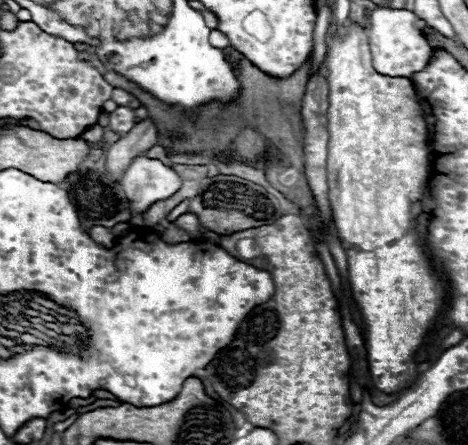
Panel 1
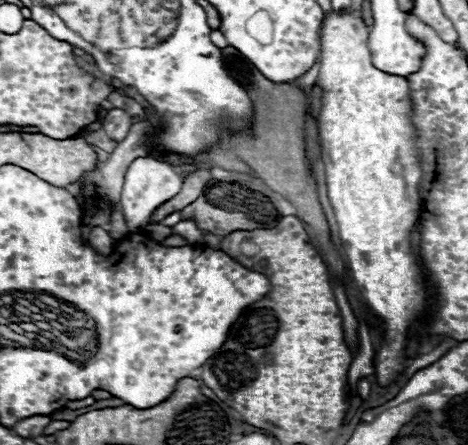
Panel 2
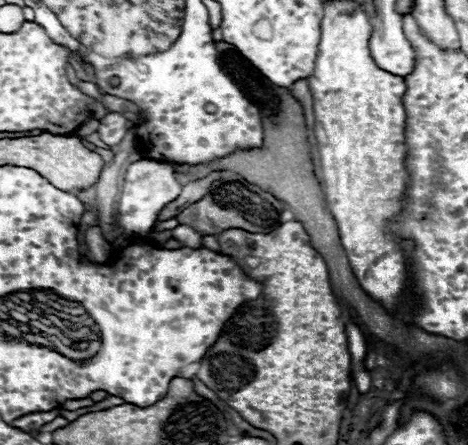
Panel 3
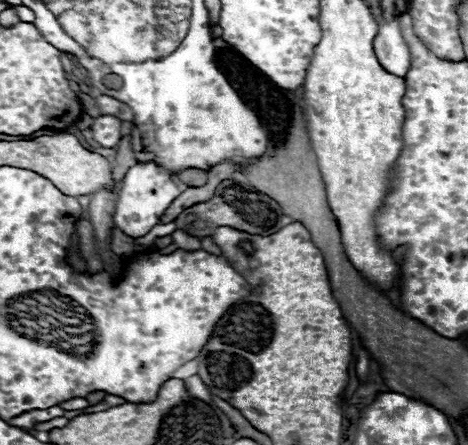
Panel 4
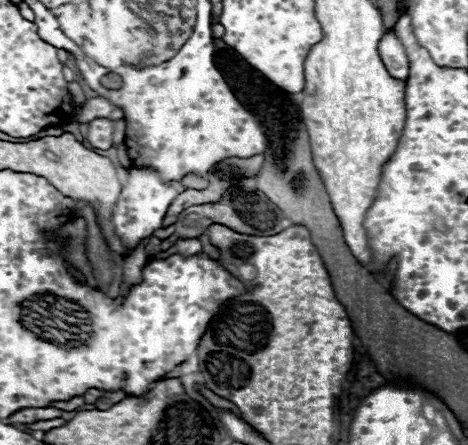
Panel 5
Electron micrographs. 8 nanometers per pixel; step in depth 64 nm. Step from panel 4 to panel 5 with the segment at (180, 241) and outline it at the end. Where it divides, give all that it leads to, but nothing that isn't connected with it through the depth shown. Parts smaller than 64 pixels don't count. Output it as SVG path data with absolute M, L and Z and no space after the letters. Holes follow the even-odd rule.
M188 238L188 240L178 240L178 242L176 242L176 248L178 248L178 254L184 256L184 258L202 252L202 244L200 244L198 240L192 240L192 238Z

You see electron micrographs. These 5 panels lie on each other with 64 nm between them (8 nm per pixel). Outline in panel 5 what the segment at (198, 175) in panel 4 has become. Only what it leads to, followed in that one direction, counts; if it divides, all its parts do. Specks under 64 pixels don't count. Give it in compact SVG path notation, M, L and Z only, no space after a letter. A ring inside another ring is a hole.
M188 174L182 178L182 188L184 190L204 190L208 186L208 180L206 178L200 178L200 176L194 176L194 174Z

